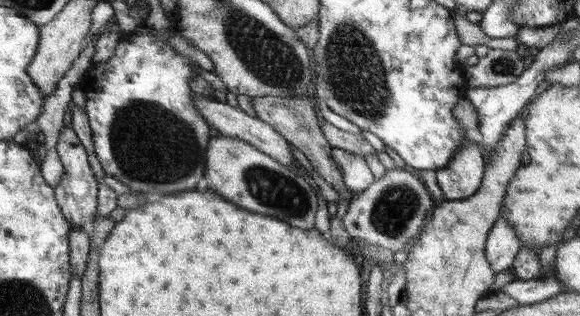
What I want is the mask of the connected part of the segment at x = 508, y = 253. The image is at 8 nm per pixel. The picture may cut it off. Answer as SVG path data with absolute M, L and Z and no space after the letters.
M500 215L500 218L496 220L496 226L488 235L487 247L485 248L493 271L501 272L511 269L521 247L521 241L517 239L513 225L503 215Z

